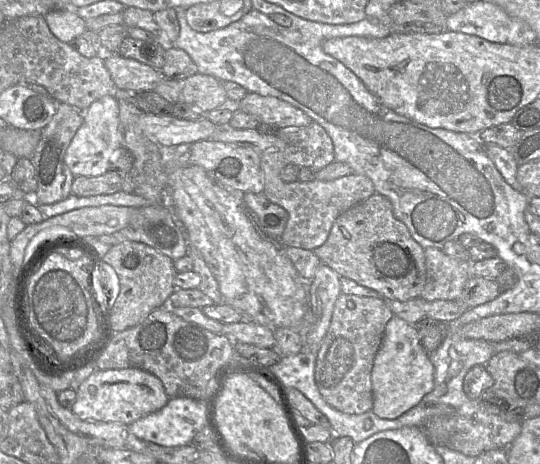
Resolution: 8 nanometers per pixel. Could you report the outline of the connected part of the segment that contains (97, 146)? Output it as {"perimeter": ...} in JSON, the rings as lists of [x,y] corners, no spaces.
{"perimeter":[[[107,95],[94,101],[84,111],[84,121],[76,132],[64,156],[64,163],[74,177],[97,177],[111,170],[112,156],[123,148],[119,105],[115,96]]]}

